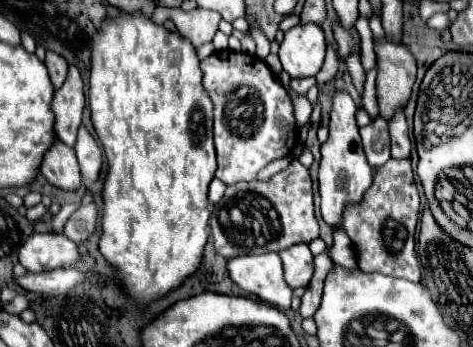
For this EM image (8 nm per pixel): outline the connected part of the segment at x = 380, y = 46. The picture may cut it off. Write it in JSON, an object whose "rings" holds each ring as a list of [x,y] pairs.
{"rings":[[[388,38],[374,42],[374,52],[378,56],[376,94],[380,114],[390,120],[394,110],[404,108],[410,98],[416,80],[416,60],[404,44],[394,44]]]}

